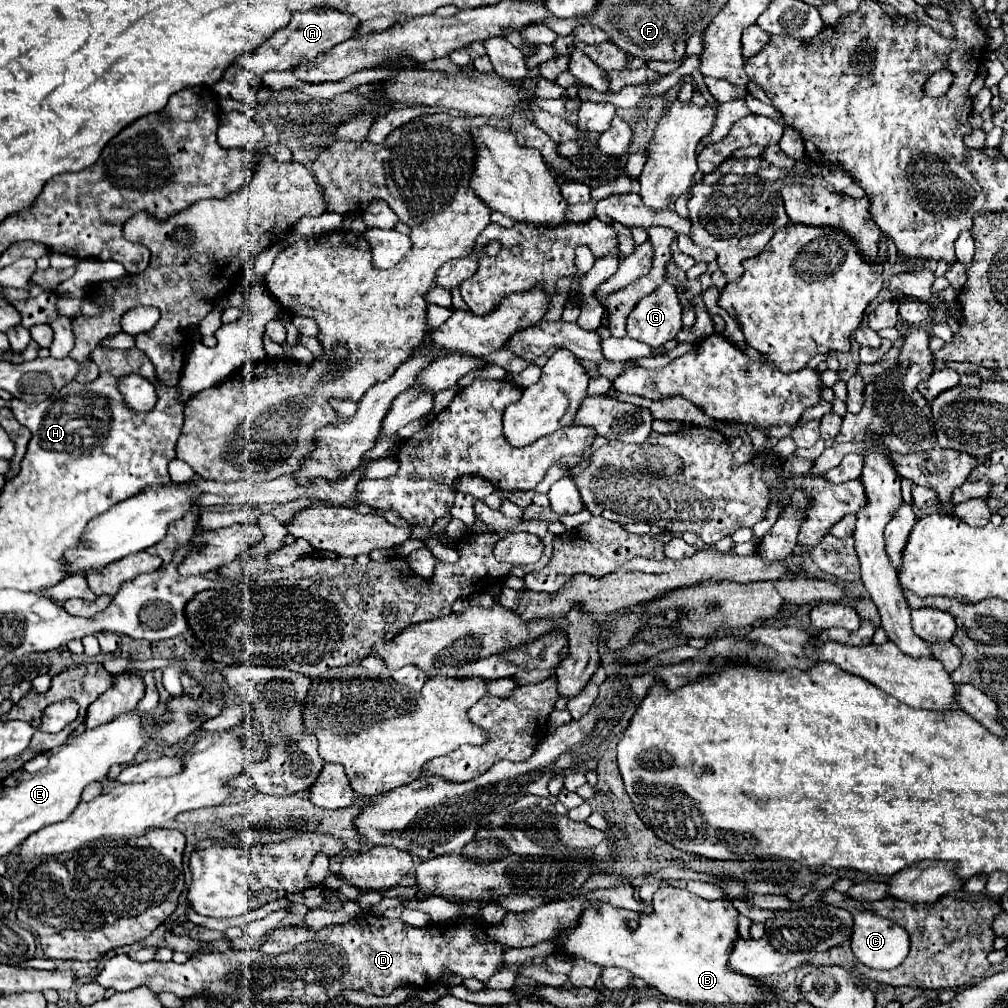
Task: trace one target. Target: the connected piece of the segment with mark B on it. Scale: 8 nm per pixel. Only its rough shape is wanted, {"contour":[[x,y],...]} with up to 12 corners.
{"contour":[[661,886],[653,912],[593,904],[557,940],[685,1004],[773,990],[727,968],[729,900]]}

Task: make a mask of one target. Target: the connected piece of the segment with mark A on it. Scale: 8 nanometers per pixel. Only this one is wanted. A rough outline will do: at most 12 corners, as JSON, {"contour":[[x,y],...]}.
{"contour":[[317,8],[295,12],[237,64],[263,78],[295,70],[359,24],[349,14]]}

